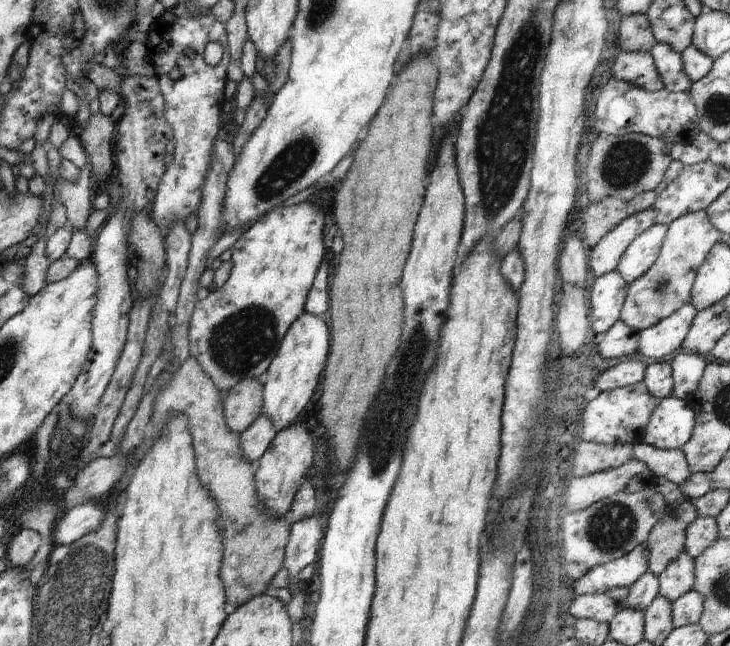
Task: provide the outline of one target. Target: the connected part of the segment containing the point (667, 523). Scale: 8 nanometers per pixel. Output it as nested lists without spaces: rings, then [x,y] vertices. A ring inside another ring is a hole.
[[[692,501],[670,507],[652,528],[648,539],[648,571],[658,577],[685,550],[685,533],[698,518]]]

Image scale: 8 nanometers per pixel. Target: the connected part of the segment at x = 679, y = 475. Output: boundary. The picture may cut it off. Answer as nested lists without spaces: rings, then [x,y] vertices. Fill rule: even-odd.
[[[643,442],[631,446],[631,458],[644,462],[655,477],[682,487],[691,476],[685,455],[679,449],[658,449]]]

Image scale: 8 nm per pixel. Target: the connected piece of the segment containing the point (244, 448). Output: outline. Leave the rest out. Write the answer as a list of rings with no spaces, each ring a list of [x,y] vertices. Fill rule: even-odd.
[[[264,415],[261,416],[250,424],[250,427],[242,432],[239,436],[239,446],[241,452],[248,460],[253,463],[264,455],[264,452],[268,450],[269,445],[274,441],[277,430],[270,423],[270,420]]]

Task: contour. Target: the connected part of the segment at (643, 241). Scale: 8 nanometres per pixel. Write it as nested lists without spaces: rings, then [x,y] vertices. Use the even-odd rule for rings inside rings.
[[[666,225],[652,226],[628,246],[616,268],[626,283],[630,284],[643,276],[658,260],[667,231]]]

